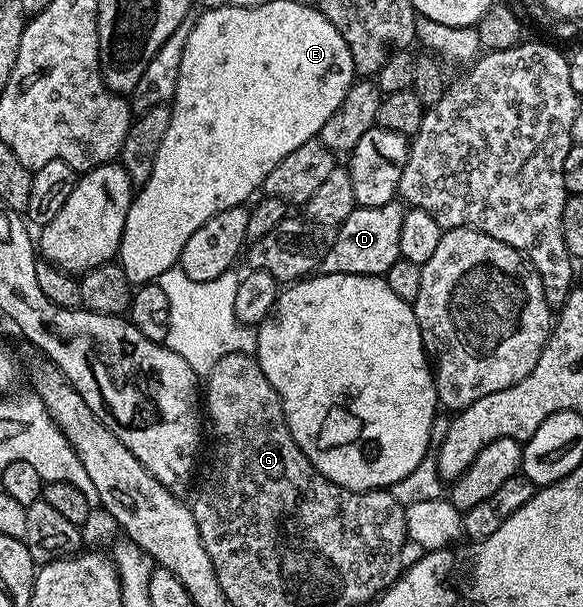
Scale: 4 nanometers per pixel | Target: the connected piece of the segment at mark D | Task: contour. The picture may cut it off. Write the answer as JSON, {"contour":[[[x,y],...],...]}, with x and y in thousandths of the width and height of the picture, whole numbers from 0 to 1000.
{"contour":[[[683,331],[643,341],[609,339],[607,349],[587,367],[578,369],[563,417],[556,417],[552,425],[551,451],[660,455],[662,445],[686,425],[686,371],[693,371],[696,349],[698,343]]]}

